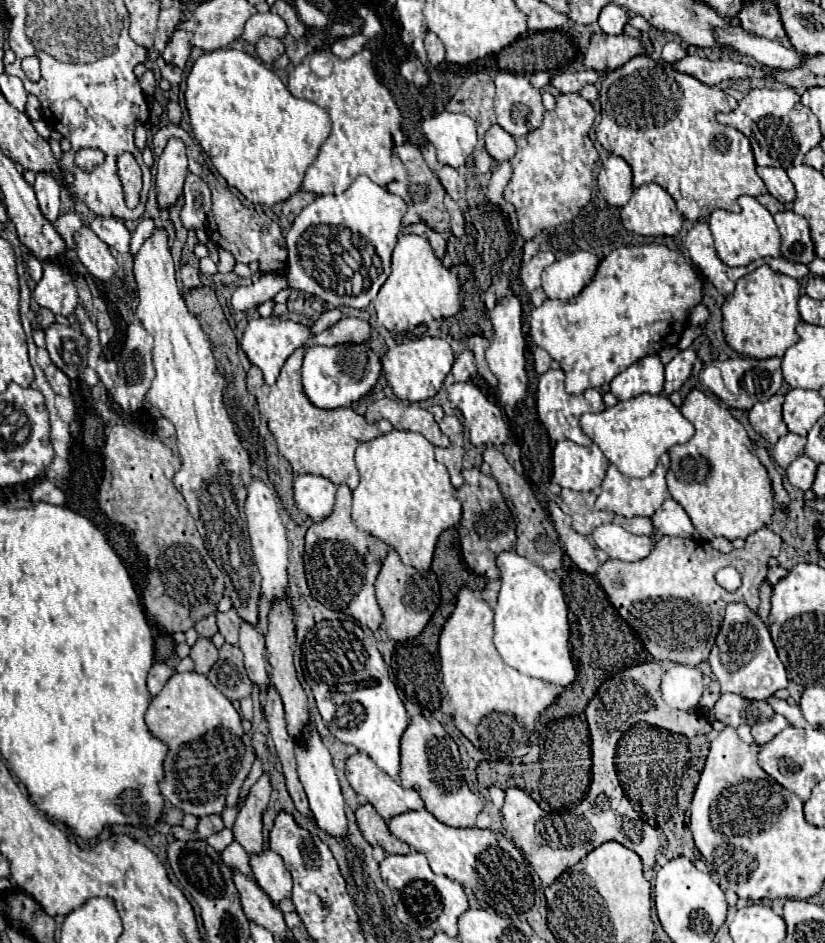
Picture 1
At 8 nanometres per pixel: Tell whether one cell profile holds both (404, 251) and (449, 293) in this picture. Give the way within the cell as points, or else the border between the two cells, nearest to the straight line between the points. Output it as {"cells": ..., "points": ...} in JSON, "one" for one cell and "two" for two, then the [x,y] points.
{"cells":"one","points":[[440,285]]}

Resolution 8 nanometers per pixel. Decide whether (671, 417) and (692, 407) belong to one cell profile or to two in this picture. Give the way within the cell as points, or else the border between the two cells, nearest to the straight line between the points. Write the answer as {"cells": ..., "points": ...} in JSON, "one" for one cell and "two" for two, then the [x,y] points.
{"cells":"two","points":[[668,452],[673,446],[684,444],[695,435],[695,427],[681,414],[680,409]]}

